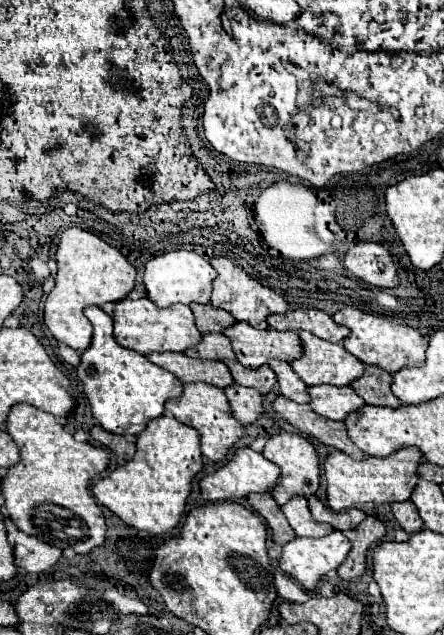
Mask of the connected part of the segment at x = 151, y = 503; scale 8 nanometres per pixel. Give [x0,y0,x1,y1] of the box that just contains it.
[92,415,204,535]

